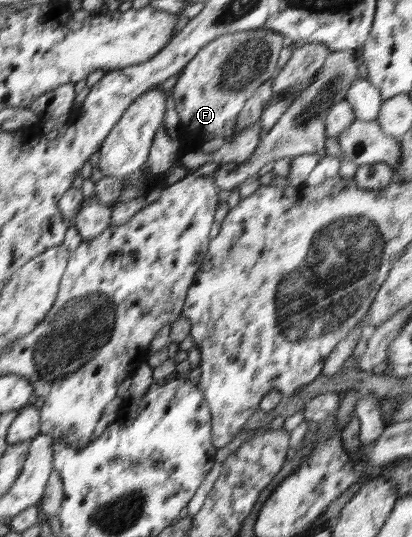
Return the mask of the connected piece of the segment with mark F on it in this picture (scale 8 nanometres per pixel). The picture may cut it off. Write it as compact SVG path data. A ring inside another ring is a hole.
M237 31L233 34L221 35L212 40L178 73L177 84L173 88L175 110L179 115L177 143L181 147L180 154L195 152L203 148L203 144L216 136L227 139L239 122L240 112L248 99L256 93L264 83L268 83L277 74L277 58L283 48L283 35L269 31Z

